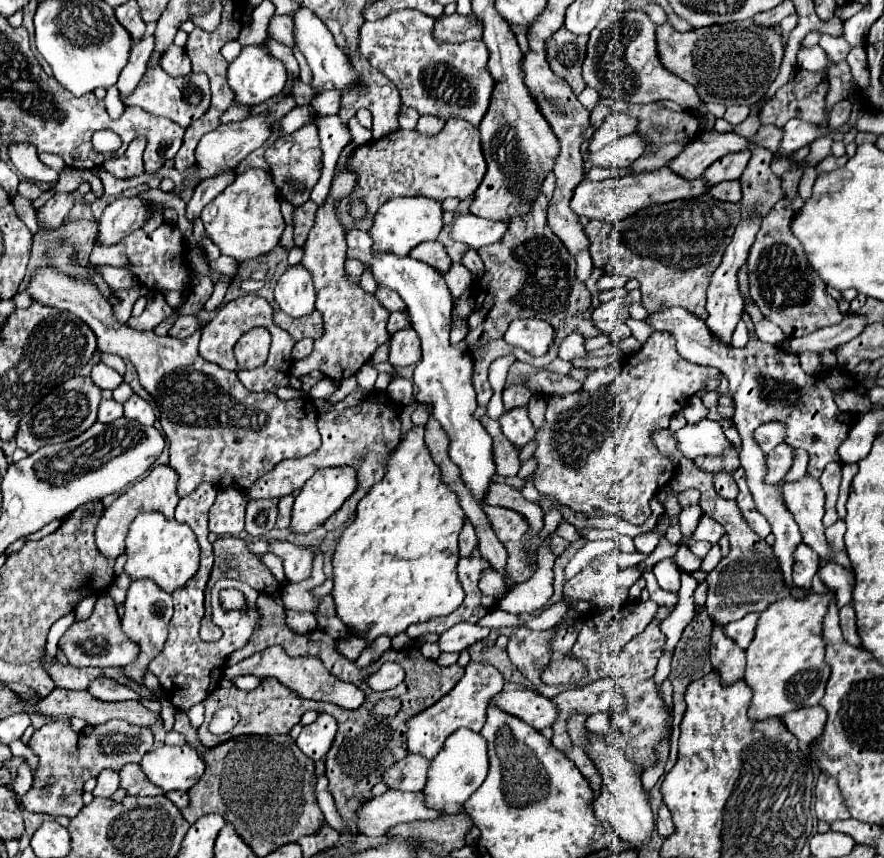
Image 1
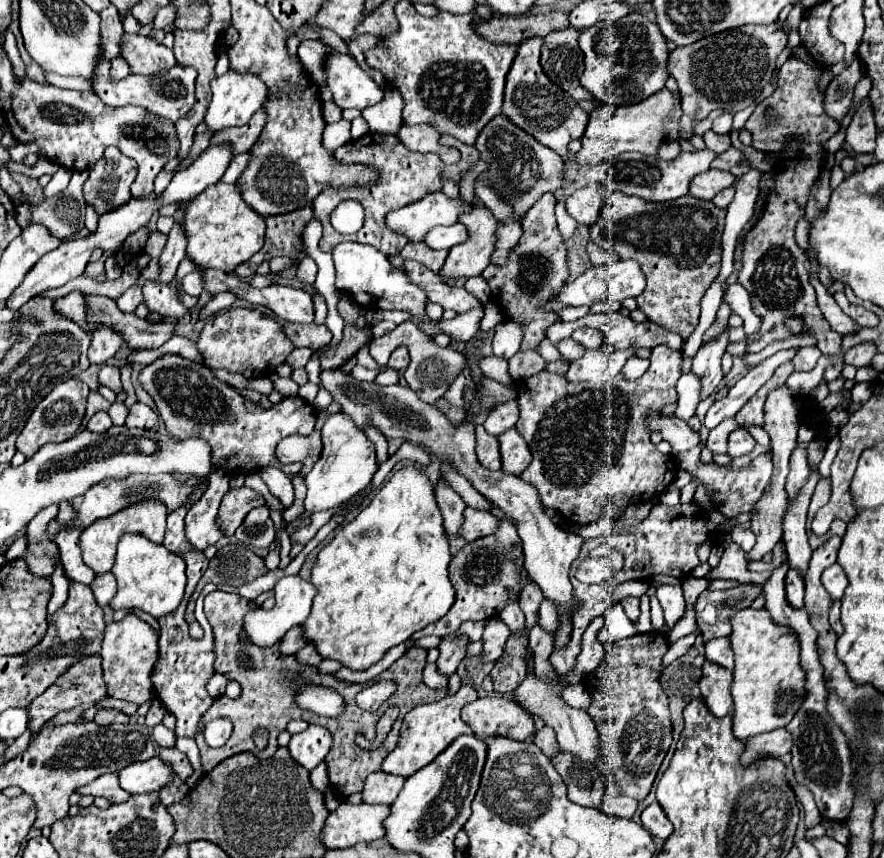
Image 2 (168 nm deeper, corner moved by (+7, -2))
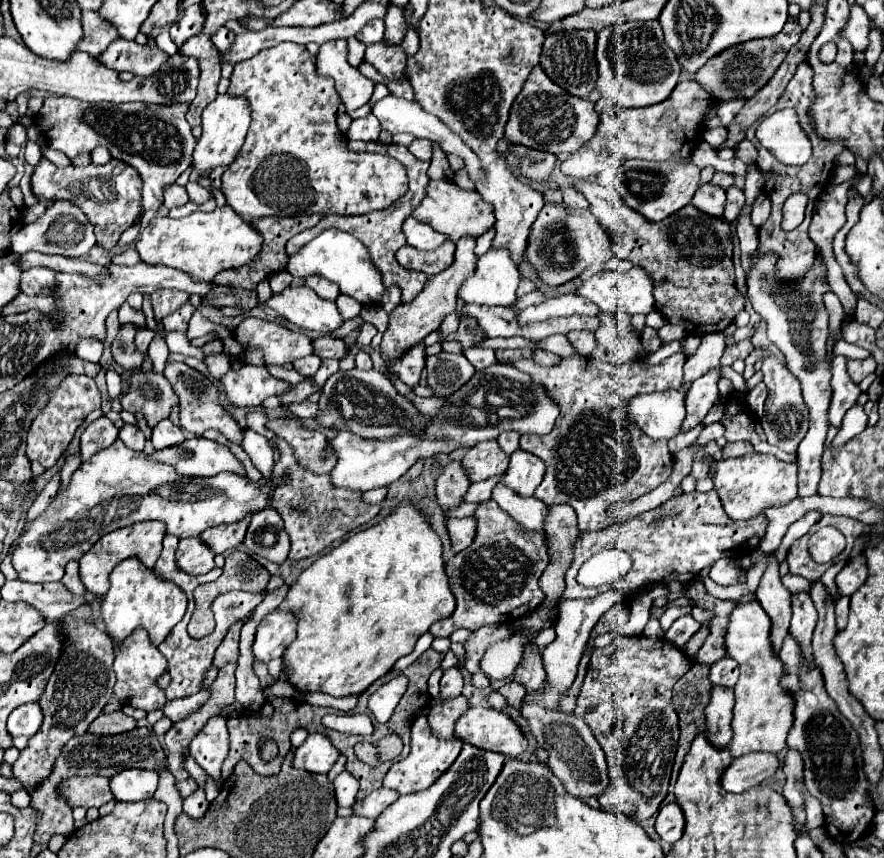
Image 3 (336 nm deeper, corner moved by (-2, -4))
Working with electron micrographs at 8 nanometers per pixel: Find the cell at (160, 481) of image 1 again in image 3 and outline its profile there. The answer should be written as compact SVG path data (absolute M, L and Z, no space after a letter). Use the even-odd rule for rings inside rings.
M146 521L140 525L130 525L128 529L118 529L116 533L108 533L104 535L82 559L80 559L80 579L84 581L84 587L88 593L96 595L96 597L104 597L104 593L108 591L108 573L114 569L116 563L136 557L144 563L144 567L152 569L156 559L160 557L160 549L162 549L162 539L164 539L164 525L160 525L160 521Z

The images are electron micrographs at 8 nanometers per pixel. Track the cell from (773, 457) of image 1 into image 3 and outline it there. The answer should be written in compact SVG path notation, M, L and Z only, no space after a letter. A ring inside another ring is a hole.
M748 453L738 459L718 461L718 471L714 477L714 489L718 491L722 505L732 519L748 519L764 513L768 505L784 505L798 495L798 467L794 463L784 463L774 455Z

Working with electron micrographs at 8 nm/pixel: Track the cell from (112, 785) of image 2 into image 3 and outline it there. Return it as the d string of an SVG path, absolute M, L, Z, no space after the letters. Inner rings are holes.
M100 775L68 777L68 779L62 779L56 789L58 789L58 797L64 799L72 809L100 807L114 799L108 789L108 779Z

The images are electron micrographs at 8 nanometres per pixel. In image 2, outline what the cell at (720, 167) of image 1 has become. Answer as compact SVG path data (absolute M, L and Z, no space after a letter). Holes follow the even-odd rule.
M719 169L703 171L703 175L695 175L695 179L691 181L689 195L711 201L721 189L731 187L733 181L735 181L735 175L731 175L729 171L719 171Z

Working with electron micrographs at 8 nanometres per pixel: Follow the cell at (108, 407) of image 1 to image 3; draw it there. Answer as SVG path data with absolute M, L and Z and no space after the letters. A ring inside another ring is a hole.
M108 417L96 419L80 435L82 461L88 461L88 457L92 457L92 453L112 445L112 441L116 441L116 439L118 439L118 429L114 427L114 423Z

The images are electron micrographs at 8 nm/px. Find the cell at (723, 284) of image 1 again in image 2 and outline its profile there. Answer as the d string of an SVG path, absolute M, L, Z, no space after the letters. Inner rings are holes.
M725 327L715 339L703 343L697 351L697 355L693 357L693 373L699 375L703 379L703 391L701 397L707 397L709 393L713 393L717 389L717 385L723 379L723 371L721 371L721 357L729 345L729 327Z

